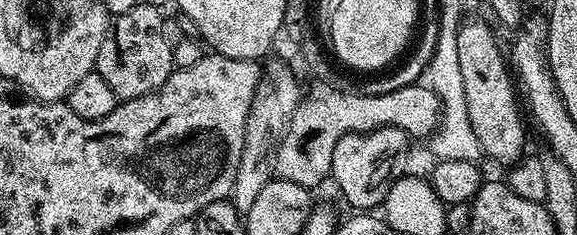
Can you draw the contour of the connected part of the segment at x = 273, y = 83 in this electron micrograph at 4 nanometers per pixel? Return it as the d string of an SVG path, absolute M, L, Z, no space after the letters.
M269 59L263 65L260 81L254 94L254 102L246 118L242 158L238 162L236 181L230 197L232 205L241 214L248 212L250 206L254 206L254 201L258 199L258 193L265 188L266 182L274 179L276 151L280 145L280 139L284 136L284 131L287 130L288 123L292 120L294 110L302 99L302 87L300 88L299 82L296 81L291 66L283 64L280 60L271 60Z

